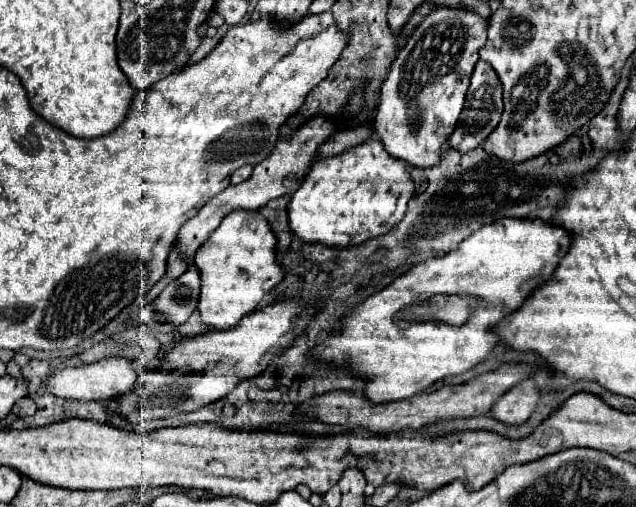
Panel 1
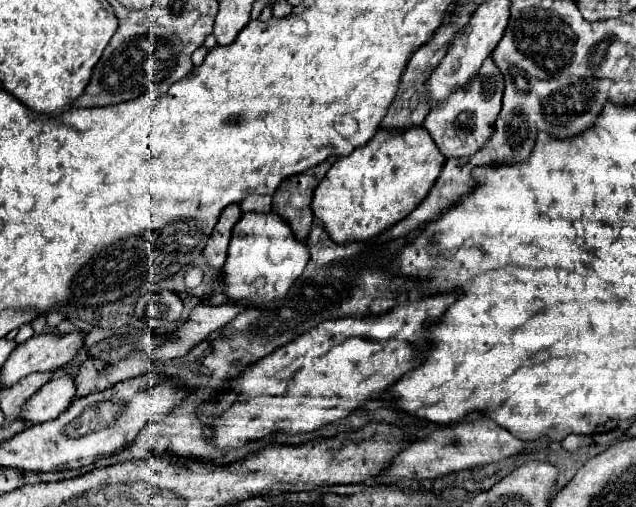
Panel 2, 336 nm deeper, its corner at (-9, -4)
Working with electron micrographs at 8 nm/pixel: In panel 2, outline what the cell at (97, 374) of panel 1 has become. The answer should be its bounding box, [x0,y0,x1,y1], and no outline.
[19,375,75,423]

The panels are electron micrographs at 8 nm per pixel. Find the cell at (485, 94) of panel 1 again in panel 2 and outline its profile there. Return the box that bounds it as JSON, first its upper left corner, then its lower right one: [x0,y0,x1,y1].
[423,57,505,157]

